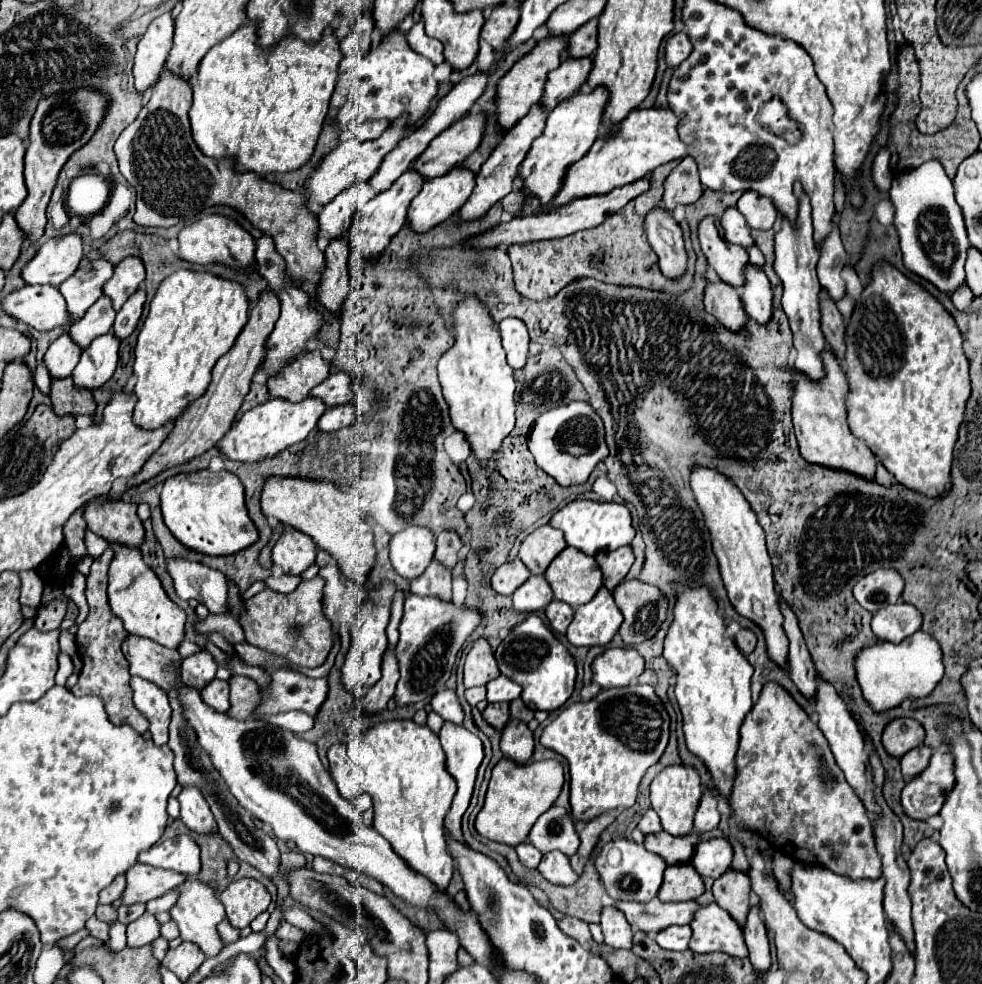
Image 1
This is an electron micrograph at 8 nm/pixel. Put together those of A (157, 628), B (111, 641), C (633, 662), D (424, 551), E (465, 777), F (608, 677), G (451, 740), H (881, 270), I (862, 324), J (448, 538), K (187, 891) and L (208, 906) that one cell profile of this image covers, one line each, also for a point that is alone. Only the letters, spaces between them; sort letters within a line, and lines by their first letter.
A
B
C F
D
E G
H I
J
K L

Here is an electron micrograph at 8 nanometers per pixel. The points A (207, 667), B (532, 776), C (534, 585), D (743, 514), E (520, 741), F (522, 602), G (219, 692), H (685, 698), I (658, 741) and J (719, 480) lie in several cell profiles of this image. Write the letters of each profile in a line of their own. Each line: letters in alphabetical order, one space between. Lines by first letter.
A
B
C F
D J
E
G
H
I

